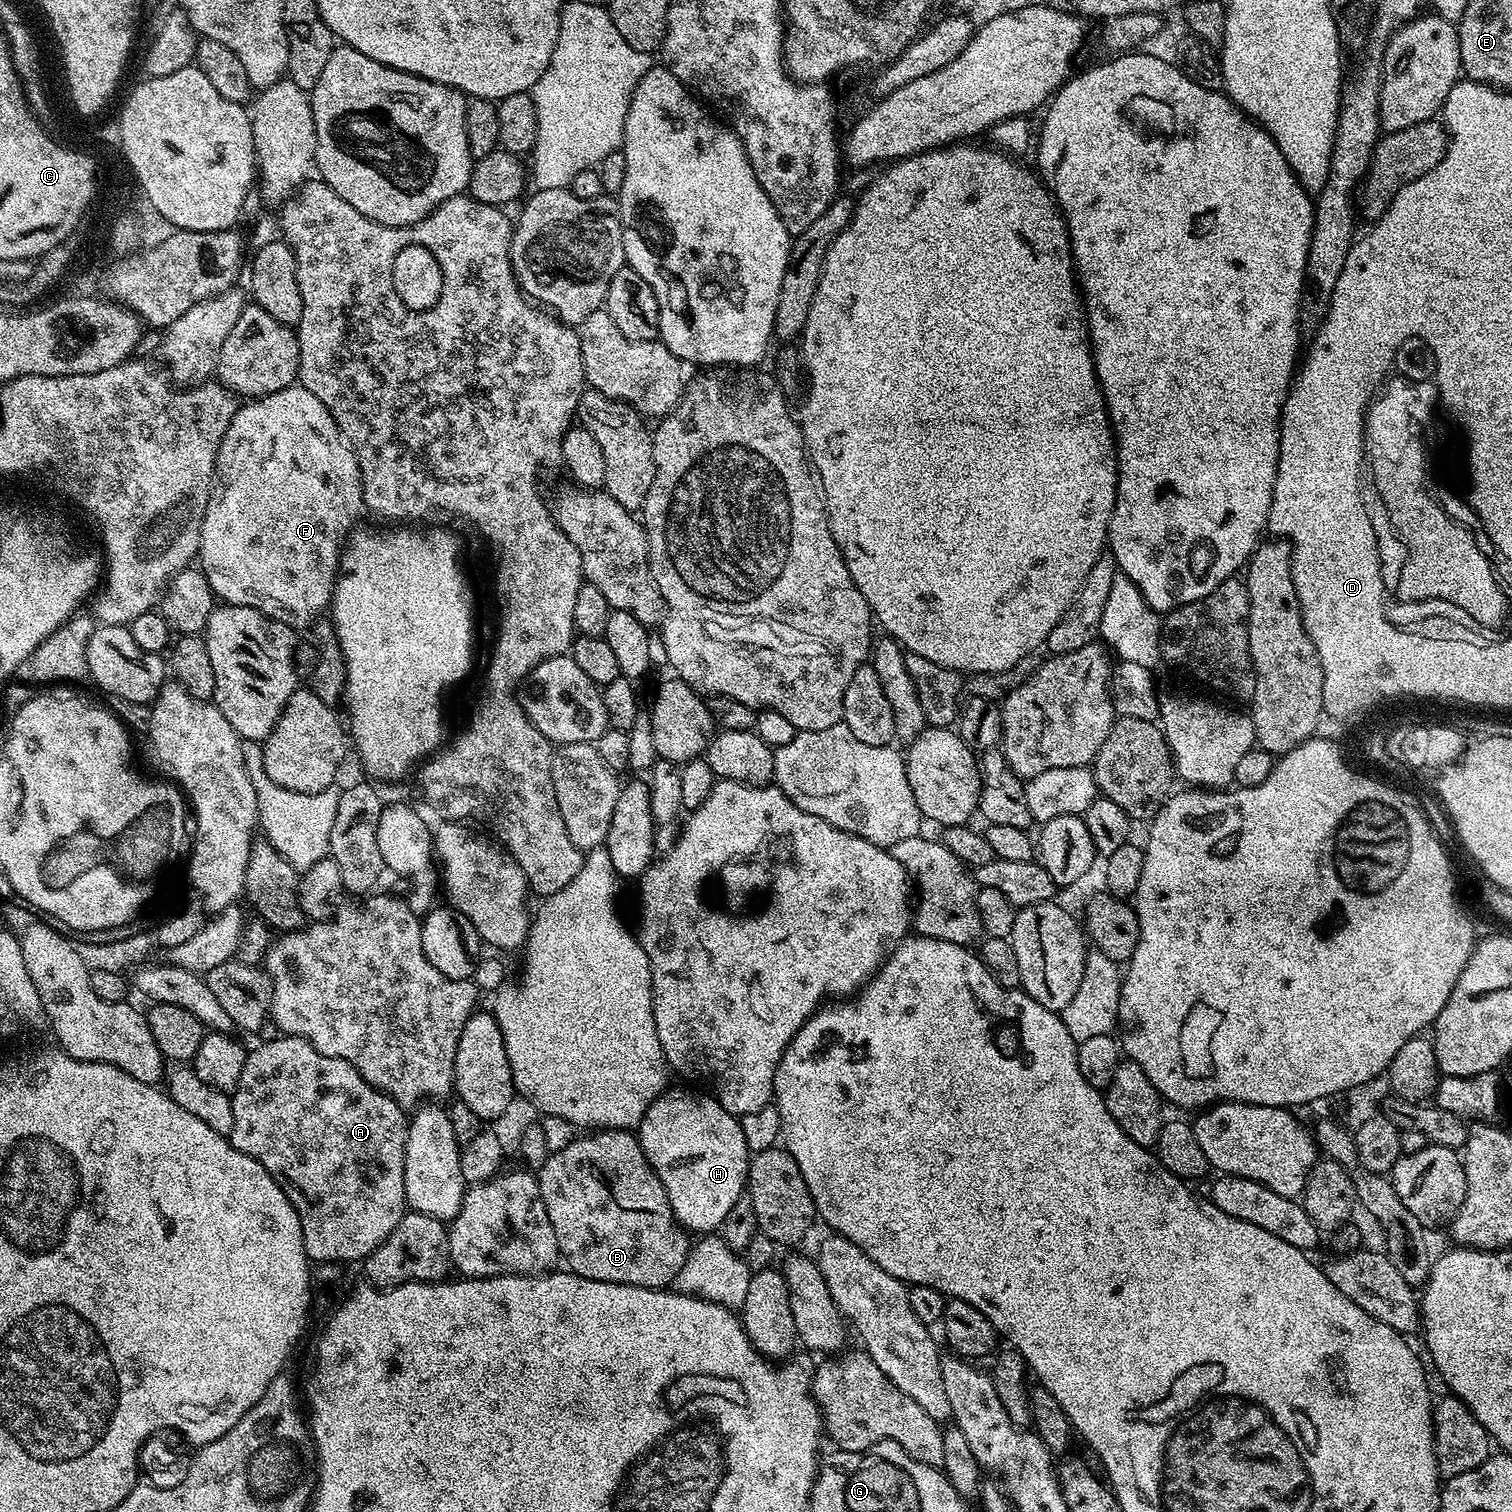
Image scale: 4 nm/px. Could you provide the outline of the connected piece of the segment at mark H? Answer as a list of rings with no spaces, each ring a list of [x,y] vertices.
[[[672,1086],[661,1092],[658,1099],[646,1110],[638,1135],[650,1166],[658,1174],[666,1190],[676,1223],[692,1234],[712,1234],[719,1229],[726,1214],[730,1214],[730,1206],[734,1206],[734,1202],[745,1195],[750,1153],[746,1138],[742,1138],[739,1119],[730,1115],[714,1097],[688,1088]]]

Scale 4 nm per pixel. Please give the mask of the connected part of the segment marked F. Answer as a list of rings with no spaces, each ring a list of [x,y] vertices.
[[[293,386],[278,390],[269,396],[249,399],[239,405],[220,443],[216,471],[219,484],[218,495],[209,503],[204,515],[198,557],[198,567],[210,582],[213,597],[219,598],[225,604],[253,608],[261,612],[263,616],[267,616],[269,620],[279,620],[281,624],[291,624],[293,628],[303,630],[307,624],[314,623],[323,612],[325,615],[329,611],[332,591],[340,570],[342,545],[347,541],[353,529],[357,527],[356,519],[359,518],[360,512],[362,513],[364,508],[364,483],[360,481],[360,467],[351,446],[340,433],[339,426],[326,410],[326,406],[322,406],[322,402],[318,402],[318,398],[314,398],[314,394],[310,394],[310,390]]]

